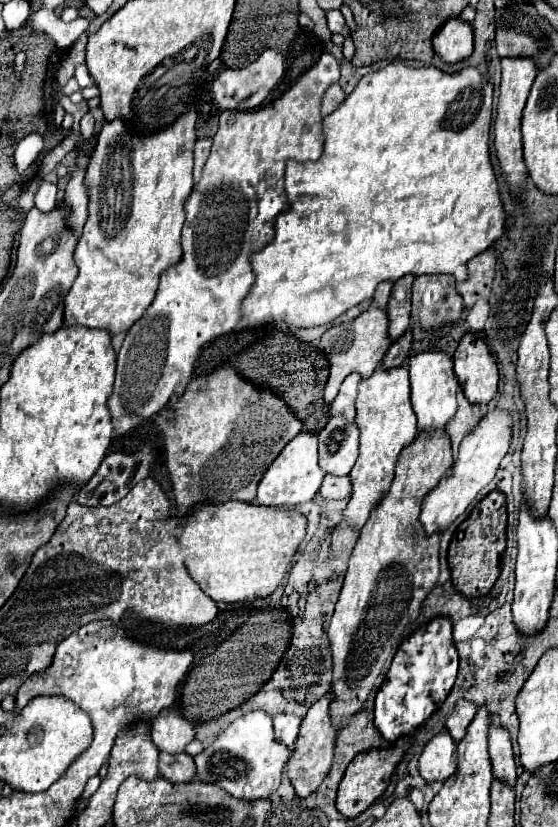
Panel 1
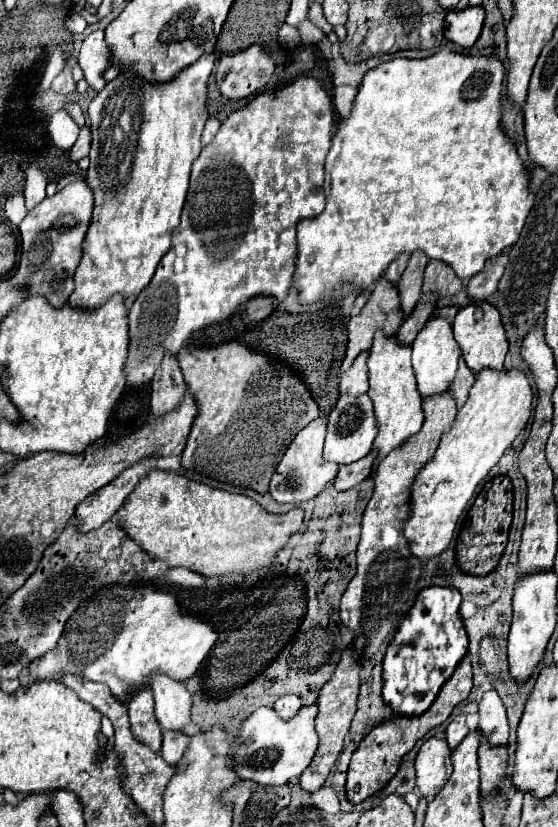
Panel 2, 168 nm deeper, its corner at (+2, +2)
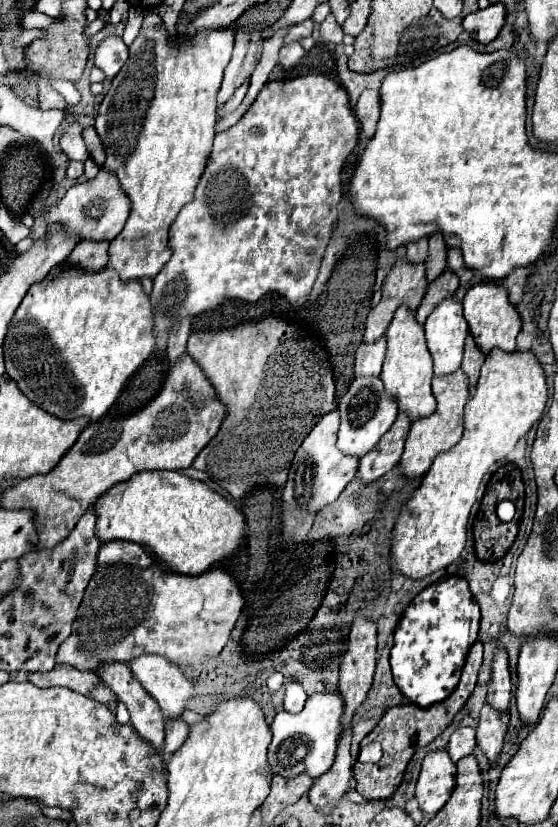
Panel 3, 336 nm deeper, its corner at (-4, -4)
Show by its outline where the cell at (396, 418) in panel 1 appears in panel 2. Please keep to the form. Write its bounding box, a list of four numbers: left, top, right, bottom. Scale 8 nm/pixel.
[367,333,423,475]

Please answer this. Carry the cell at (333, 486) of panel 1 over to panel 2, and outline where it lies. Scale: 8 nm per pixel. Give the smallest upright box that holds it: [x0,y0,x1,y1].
[333,453,375,491]

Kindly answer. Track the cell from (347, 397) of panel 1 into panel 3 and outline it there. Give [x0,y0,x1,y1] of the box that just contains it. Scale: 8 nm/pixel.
[355,335,385,375]

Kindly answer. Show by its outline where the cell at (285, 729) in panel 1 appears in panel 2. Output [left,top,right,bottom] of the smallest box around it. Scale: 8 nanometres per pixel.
[273,695,301,719]

